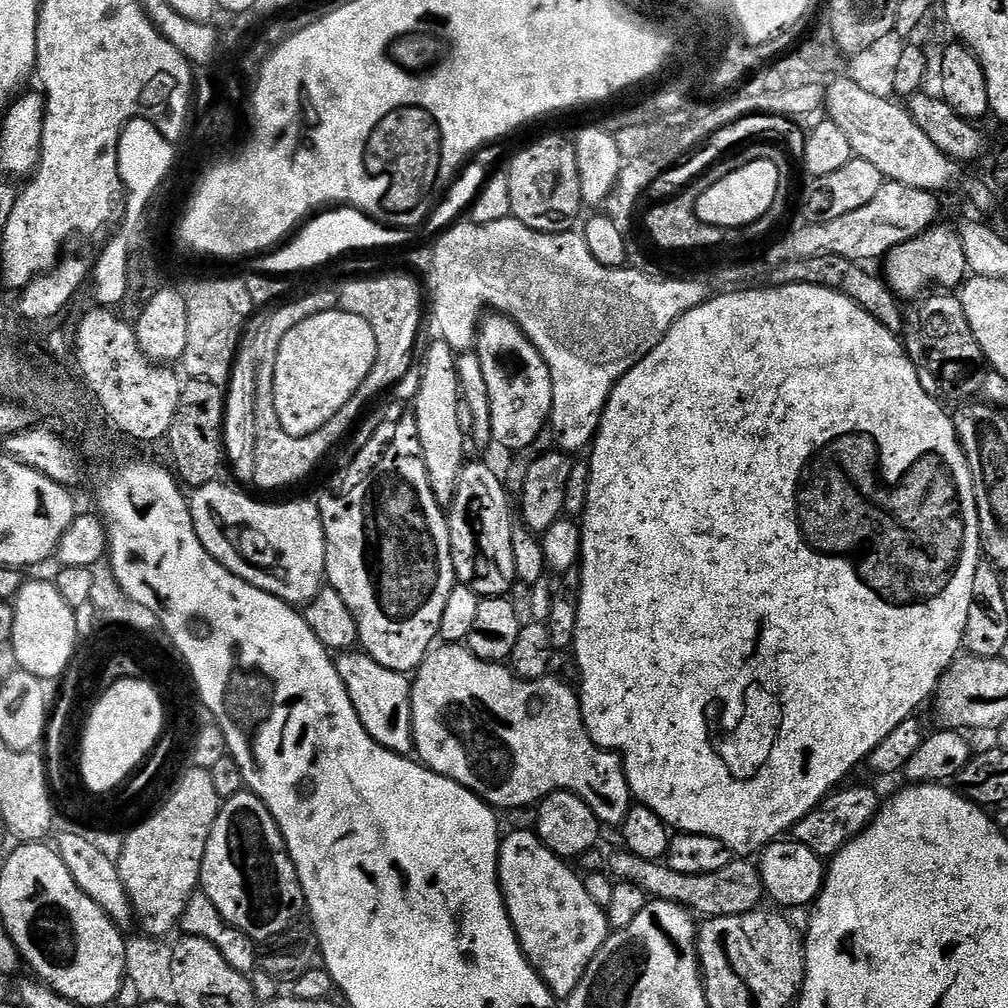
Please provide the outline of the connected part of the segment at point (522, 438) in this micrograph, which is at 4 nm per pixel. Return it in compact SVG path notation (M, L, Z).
M488 314L483 317L482 323L478 329L474 351L478 359L482 362L482 375L486 378L486 391L490 393L490 430L492 431L492 439L498 445L509 448L512 452L520 452L523 448L528 448L540 436L540 431L545 431L546 425L549 423L550 417L554 411L552 407L552 379L550 378L550 370L546 366L546 362L542 358L542 354L530 342L530 338L526 338L526 334L514 321L508 316L499 314Z

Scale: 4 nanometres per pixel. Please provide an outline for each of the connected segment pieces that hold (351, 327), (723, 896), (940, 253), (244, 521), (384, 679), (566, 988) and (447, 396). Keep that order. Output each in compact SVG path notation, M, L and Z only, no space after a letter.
M335 310L300 322L283 338L274 369L274 410L282 430L306 436L325 426L366 382L375 361L376 339L366 318Z
M627 850L611 853L610 872L617 881L633 884L643 890L652 900L674 902L687 908L700 918L713 916L741 916L747 912L757 911L761 907L760 899L766 896L764 877L751 859L734 858L722 870L710 874L682 874L666 862L657 862L638 858L638 854Z
M933 226L927 232L923 232L918 238L894 246L894 250L890 250L887 256L883 257L883 279L888 287L896 293L897 297L917 296L917 298L920 298L929 290L935 288L956 290L963 285L969 275L969 270L966 254L962 250L960 233L955 227L940 227Z
M220 483L195 489L190 496L192 521L202 546L226 570L258 590L293 606L307 606L326 584L326 538L319 503L263 504Z
M349 650L335 657L336 669L354 702L354 710L364 729L386 750L399 756L413 751L412 742L412 680L403 672L395 672L370 658L363 650Z
M512 830L509 833L500 841L500 892L504 896L508 917L520 940L520 949L524 951L524 957L532 964L533 970L540 975L557 1000L567 1001L568 996L578 990L578 982L582 982L594 954L598 954L600 947L608 941L608 913L596 905L590 894L586 894L586 886L577 869L572 869L568 865L571 863L555 856L540 841L535 831Z
M433 340L424 356L424 373L420 376L414 411L418 422L418 438L422 438L422 454L426 462L426 474L430 478L430 490L434 490L434 498L441 506L448 506L455 498L459 474L466 463L466 433L458 422L458 406L462 403L460 379L456 373L458 353L445 340Z

